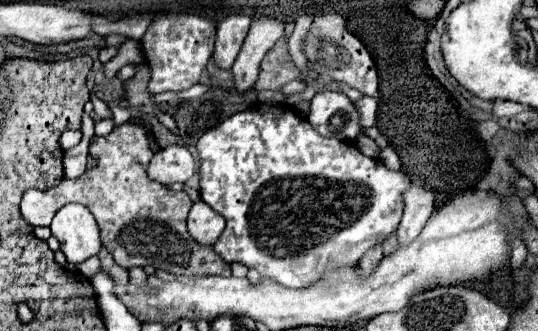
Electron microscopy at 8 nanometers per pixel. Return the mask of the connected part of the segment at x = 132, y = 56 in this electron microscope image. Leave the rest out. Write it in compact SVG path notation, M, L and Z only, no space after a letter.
M126 40L126 42L120 46L118 54L116 54L108 64L104 64L104 76L106 76L106 78L114 78L116 72L118 72L124 64L140 64L140 62L144 62L144 56L142 56L142 52L140 52L140 42L136 42L136 40Z

